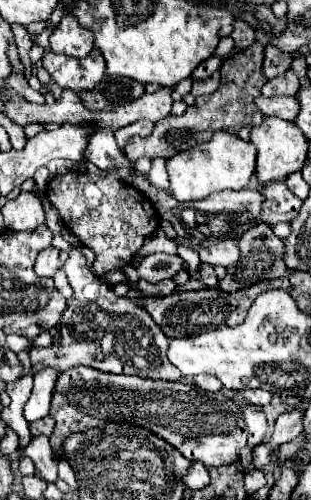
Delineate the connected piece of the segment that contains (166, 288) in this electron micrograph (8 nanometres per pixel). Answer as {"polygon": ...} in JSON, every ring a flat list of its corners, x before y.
{"polygon":[[164,279,164,281,158,283,158,285,148,285,146,291,148,291,150,295,170,295,170,293,176,291,176,283,174,283,172,279]]}

